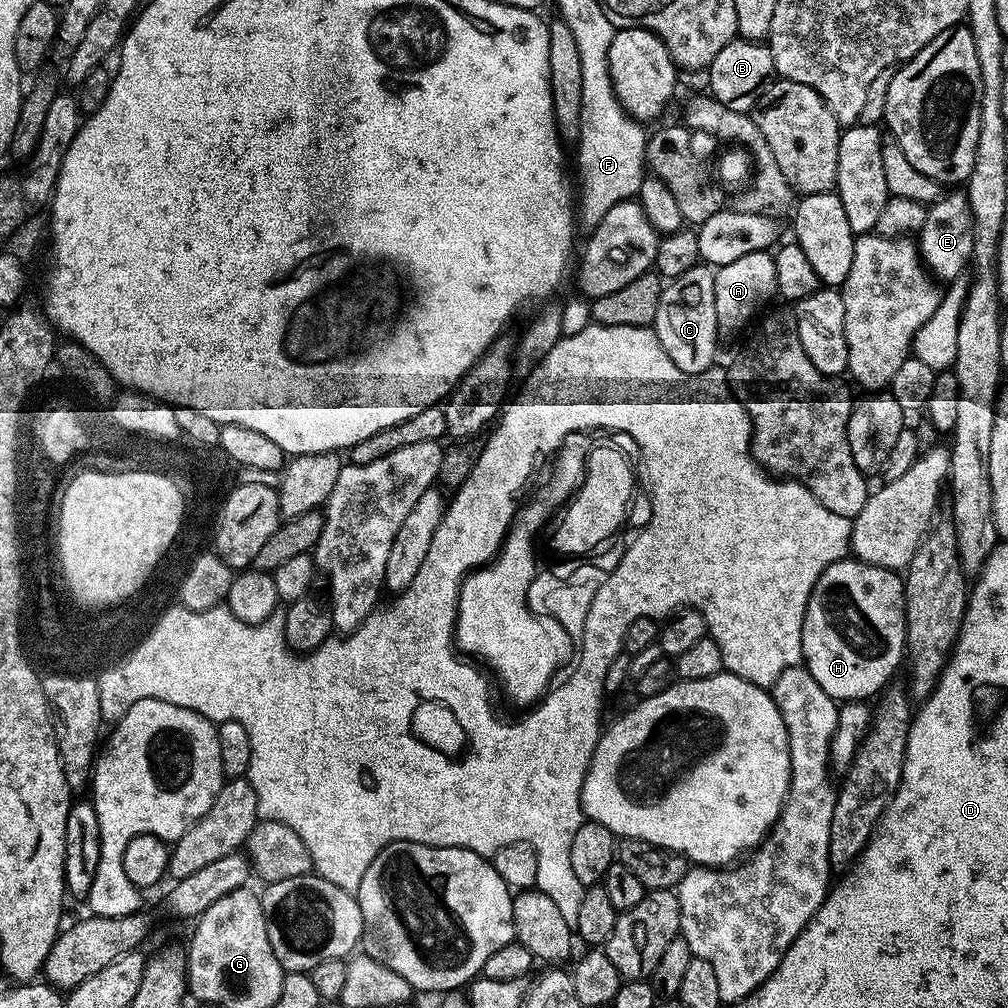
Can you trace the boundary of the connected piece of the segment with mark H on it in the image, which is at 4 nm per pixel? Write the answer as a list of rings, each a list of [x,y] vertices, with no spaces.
[[[855,558],[835,560],[826,566],[808,599],[800,645],[803,667],[831,700],[868,702],[883,693],[900,659],[903,661],[906,656],[901,573]]]

